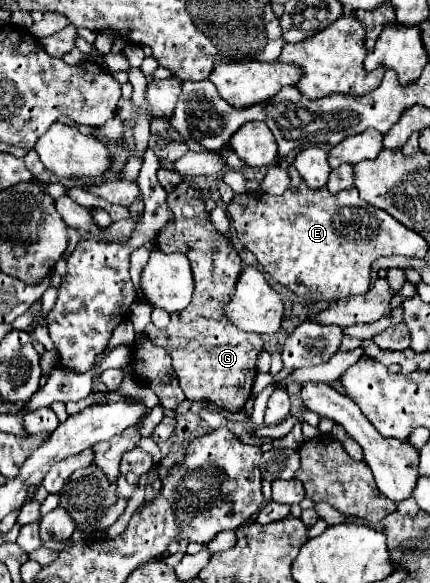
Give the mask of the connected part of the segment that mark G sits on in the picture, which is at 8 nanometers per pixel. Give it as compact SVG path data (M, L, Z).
M183 180L167 194L173 218L161 232L157 232L155 246L161 252L187 254L195 276L193 300L185 310L173 312L169 326L165 330L157 330L157 336L151 334L151 330L145 334L153 344L169 350L179 384L189 400L207 400L223 410L237 412L251 396L255 362L257 354L263 350L263 340L257 334L239 332L223 314L223 304L227 304L233 296L243 264L231 242L213 226L211 214L205 208L203 192L193 190L191 196L189 186L191 184Z

